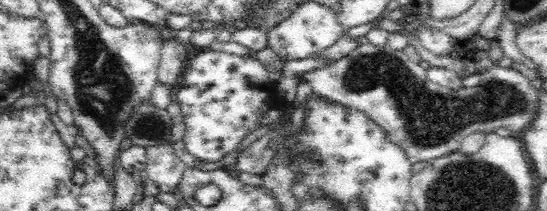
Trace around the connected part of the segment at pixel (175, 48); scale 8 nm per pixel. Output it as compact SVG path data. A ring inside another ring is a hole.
M174 39L164 41L157 81L165 83L168 87L179 81L186 61L184 55L188 55L188 51L184 50L184 45L180 41Z

